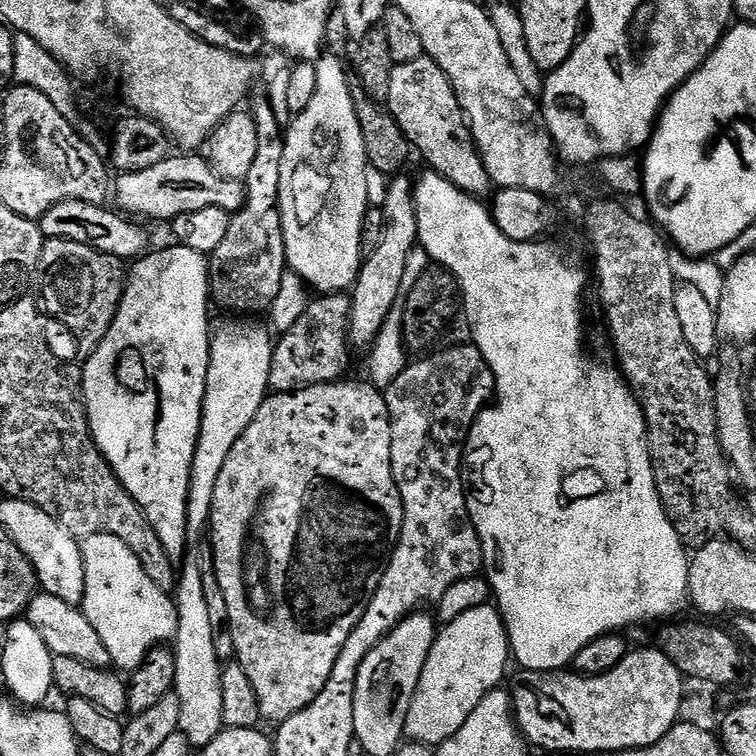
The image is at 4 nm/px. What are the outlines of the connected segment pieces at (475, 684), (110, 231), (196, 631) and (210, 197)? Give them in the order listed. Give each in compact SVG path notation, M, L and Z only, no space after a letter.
M488 604L458 613L445 628L443 625L437 631L422 678L418 678L416 693L410 702L410 714L406 714L404 735L411 743L445 744L462 730L462 722L474 714L474 706L478 706L486 694L503 685L500 683L504 680L504 671L510 665L508 632L504 629L500 609Z
M63 200L50 206L50 210L46 210L46 214L40 217L38 221L40 233L50 240L82 242L94 250L117 256L125 262L135 261L145 255L150 245L148 245L148 232L140 225L143 223L133 222L127 215L109 208L81 200Z
M185 555L174 589L176 613L178 614L178 630L174 641L176 653L176 686L174 691L176 697L180 699L180 731L186 734L189 745L193 749L203 750L210 742L214 742L214 738L224 728L222 722L222 686L220 685L222 661L218 658L214 646L216 631L210 622L210 610L206 607L206 590L202 587L202 570L205 565L198 557L192 555Z
M170 154L158 162L158 166L150 166L150 170L119 173L114 180L115 207L121 213L136 218L149 216L152 220L170 222L178 218L178 214L190 214L190 210L206 210L206 206L218 206L231 214L244 205L244 181L219 176L203 155L180 155L184 156Z

